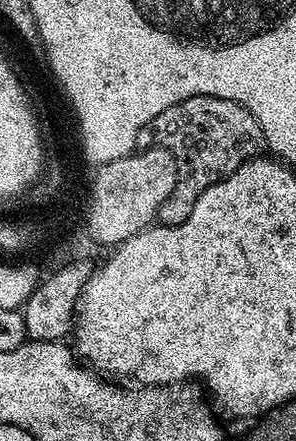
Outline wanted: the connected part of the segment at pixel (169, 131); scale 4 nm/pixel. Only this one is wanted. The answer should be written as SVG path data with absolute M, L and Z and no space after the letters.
M191 96L182 102L178 102L174 106L170 106L166 110L162 110L162 114L158 114L158 118L154 118L148 123L147 128L143 128L136 139L137 145L148 146L155 145L157 148L164 148L176 159L176 185L170 194L170 198L166 198L166 202L162 202L160 211L158 213L158 220L161 225L167 226L169 224L181 224L183 220L188 217L190 210L194 206L196 199L203 193L211 184L217 184L220 180L225 180L230 174L234 174L234 170L238 170L238 166L242 166L248 160L257 159L261 155L260 151L265 151L266 145L264 142L264 135L258 126L258 122L254 118L254 114L250 114L250 110L246 110L242 106L238 106L238 102L230 102L226 98L214 98L213 96Z

